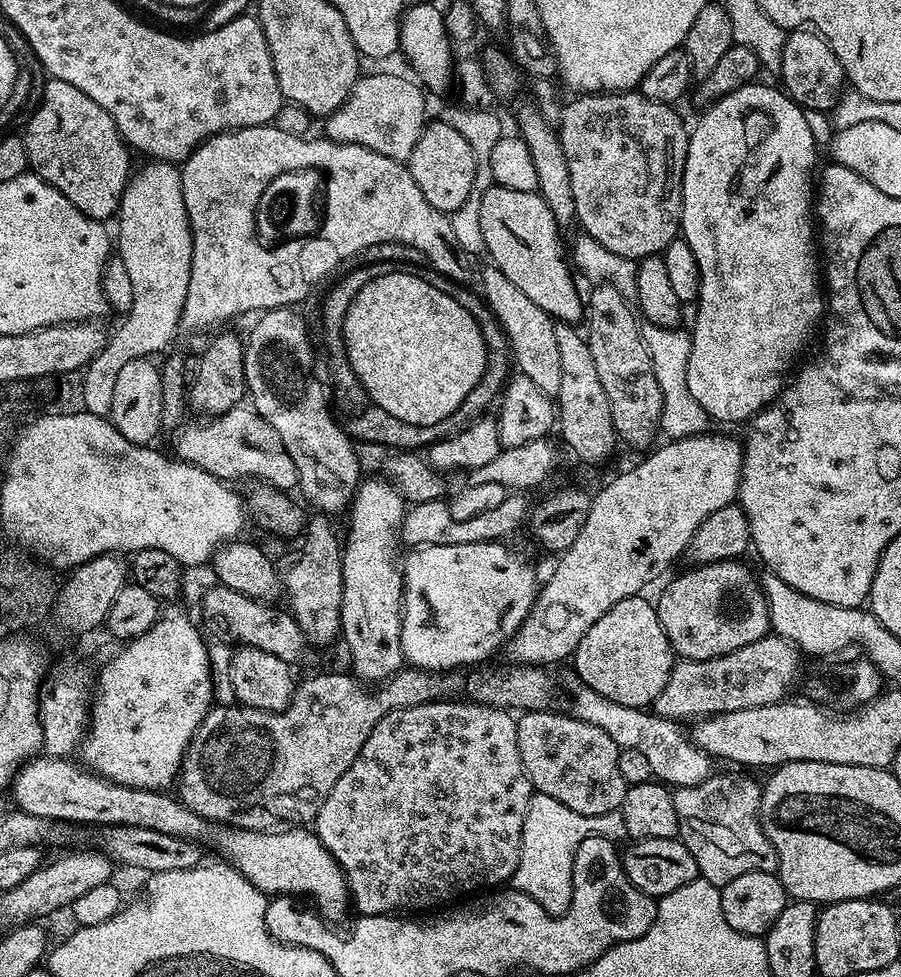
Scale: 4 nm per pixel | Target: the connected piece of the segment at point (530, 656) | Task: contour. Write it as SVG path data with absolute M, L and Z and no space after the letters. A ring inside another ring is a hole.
M705 434L703 436L691 436L690 438L682 438L681 440L668 440L660 449L649 451L648 456L641 464L636 464L633 468L628 468L625 472L620 472L600 493L592 496L592 505L590 506L590 514L586 514L586 526L582 526L582 534L578 534L578 538L574 538L574 542L566 549L559 553L556 569L548 576L548 581L539 585L536 593L536 601L530 610L530 614L526 618L526 622L522 622L522 626L513 634L511 640L506 645L506 653L508 652L508 660L513 664L539 664L541 666L553 666L559 660L564 660L573 655L578 646L578 642L582 642L582 638L586 638L586 630L590 630L590 626L594 626L594 622L598 622L598 618L602 618L602 614L606 614L606 610L610 610L610 606L614 606L618 602L622 602L631 596L641 595L651 580L656 580L676 559L683 557L687 550L688 543L694 538L694 532L698 530L698 526L702 521L716 510L726 507L737 499L740 491L740 471L742 470L742 462L744 461L744 449L739 439L731 440L728 436L712 436L713 434Z

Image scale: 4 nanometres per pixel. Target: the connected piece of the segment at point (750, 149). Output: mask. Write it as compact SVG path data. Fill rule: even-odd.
M749 82L743 84L738 90L734 90L722 98L718 98L713 104L707 105L707 107L701 111L704 113L701 114L700 121L694 126L691 125L690 128L688 153L686 154L686 166L684 167L684 181L682 182L682 214L680 215L680 230L683 240L690 246L690 250L694 254L694 262L698 266L698 274L700 275L700 295L696 300L698 322L696 322L694 327L690 329L692 345L690 346L690 362L686 366L686 386L690 386L690 394L694 394L694 402L698 402L698 406L702 406L702 410L706 410L706 414L713 421L721 420L724 424L741 423L740 425L743 425L745 422L751 420L757 412L761 412L762 409L768 407L768 405L780 395L786 383L786 375L784 376L784 371L786 371L788 367L790 367L789 369L793 367L792 359L803 350L804 343L808 340L808 335L810 335L815 328L817 331L818 325L821 323L822 317L826 312L826 300L822 295L822 268L818 263L818 244L814 239L814 220L810 215L814 208L814 172L812 176L812 167L816 164L816 136L812 133L811 126L808 125L807 118L809 119L809 117L806 115L805 109L801 108L799 104L793 102L787 92L781 90L779 87L776 87L777 89L771 88L768 84L760 83L761 82Z

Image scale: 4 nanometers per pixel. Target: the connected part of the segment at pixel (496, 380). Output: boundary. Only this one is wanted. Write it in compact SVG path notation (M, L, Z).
M440 276L438 280L440 289L446 294L450 294L455 298L460 304L466 306L466 310L470 310L470 314L474 319L479 322L481 328L484 329L484 341L488 347L488 368L482 374L482 378L478 382L478 386L474 390L470 390L470 394L466 394L465 402L462 402L462 406L458 406L458 410L454 410L453 414L450 414L452 420L447 420L442 418L444 424L438 422L440 428L436 425L434 426L416 426L416 444L420 450L427 449L429 445L436 444L449 436L454 436L463 431L465 427L470 424L475 423L476 420L481 419L485 415L484 412L488 407L495 405L497 403L498 397L503 393L504 386L508 382L508 377L510 375L510 369L508 369L508 364L510 368L510 349L508 346L508 335L504 333L504 327L502 327L498 321L496 321L495 314L489 310L488 305L481 293L479 291L471 292L470 289L464 288L463 283L451 280L445 276Z

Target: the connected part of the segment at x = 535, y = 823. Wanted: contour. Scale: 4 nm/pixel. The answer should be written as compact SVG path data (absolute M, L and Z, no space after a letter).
M536 792L530 798L530 806L526 810L526 822L522 822L522 850L518 858L516 873L512 875L511 887L517 888L522 894L534 898L542 910L546 910L550 915L560 916L570 906L572 897L572 871L574 870L574 854L582 842L591 836L602 836L612 834L612 831L623 829L624 819L619 814L610 816L587 816L578 814L578 810L570 810L570 806L562 806L555 798L550 798L550 794Z

